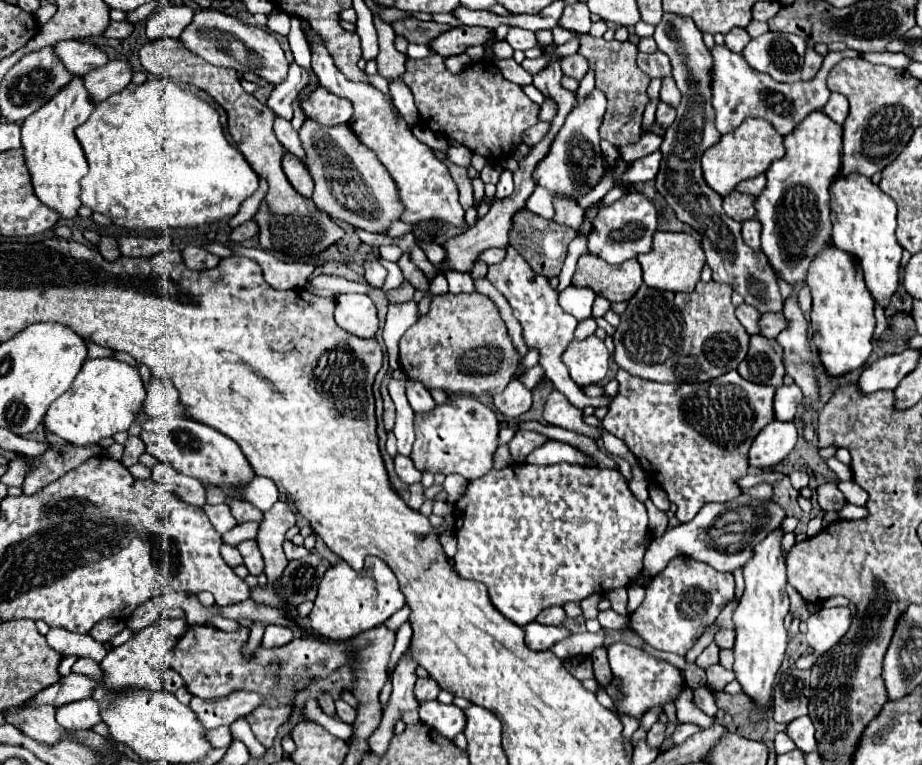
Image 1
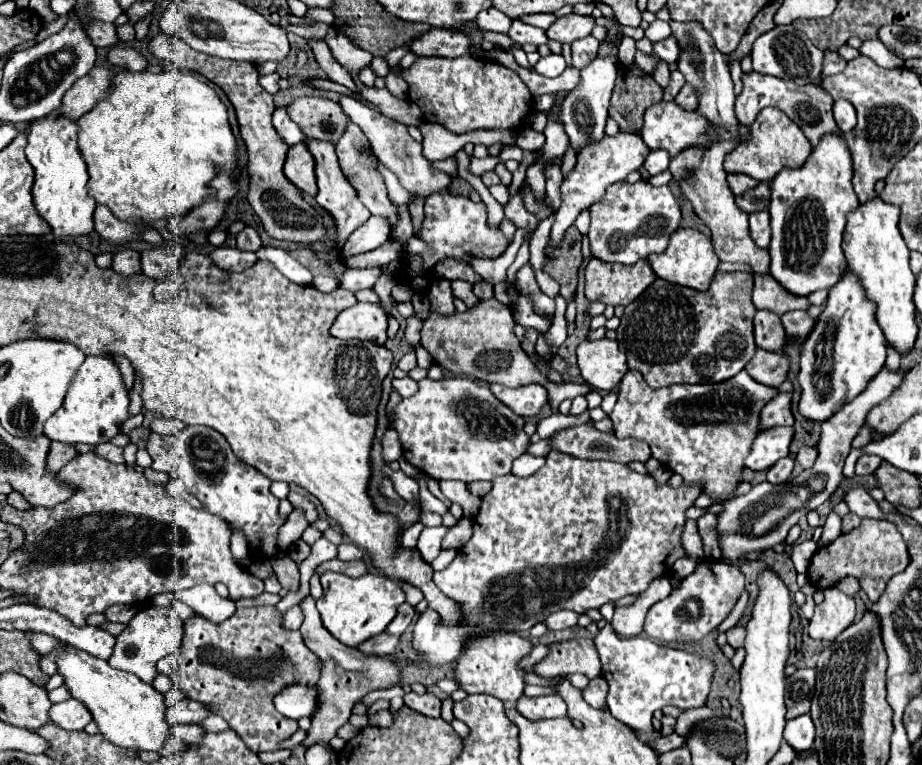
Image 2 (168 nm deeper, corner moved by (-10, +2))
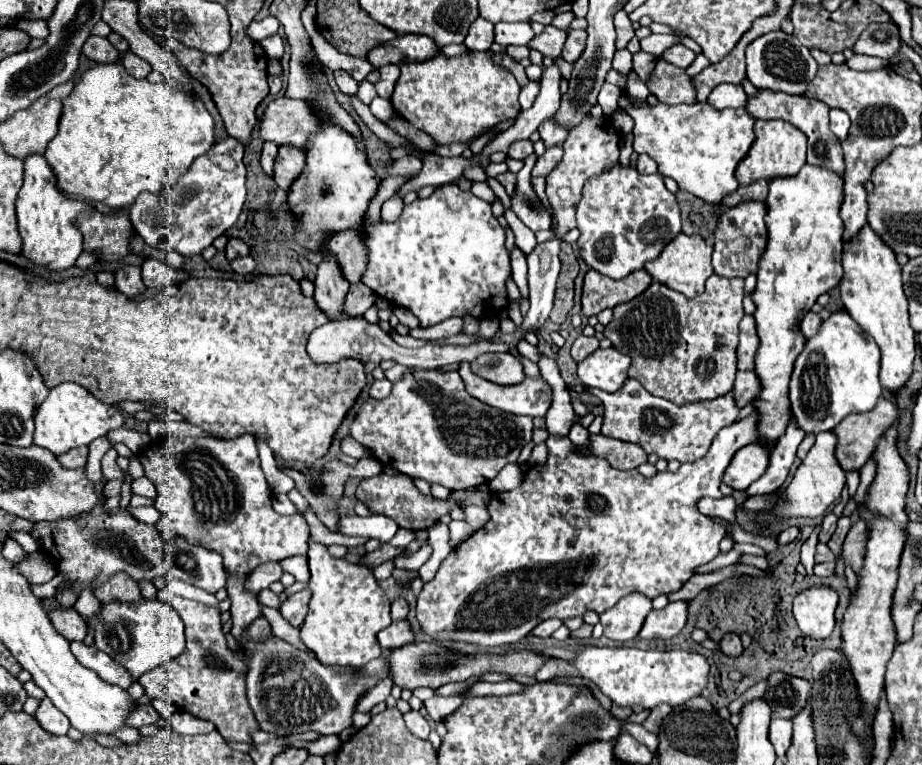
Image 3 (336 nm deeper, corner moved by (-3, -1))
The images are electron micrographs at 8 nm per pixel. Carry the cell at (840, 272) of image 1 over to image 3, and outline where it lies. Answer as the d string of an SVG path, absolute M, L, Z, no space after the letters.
M847 311L833 313L821 331L807 339L805 349L795 361L789 399L797 425L805 433L831 431L851 413L871 411L881 397L883 387L879 383L879 347L859 329L859 325L847 315Z

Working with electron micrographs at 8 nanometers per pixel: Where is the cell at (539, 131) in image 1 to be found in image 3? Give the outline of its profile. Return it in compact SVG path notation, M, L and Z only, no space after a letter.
M525 139L525 141L515 141L515 143L509 147L507 157L511 157L511 159L525 159L525 157L529 157L531 153L533 153L533 143L531 143L529 139Z

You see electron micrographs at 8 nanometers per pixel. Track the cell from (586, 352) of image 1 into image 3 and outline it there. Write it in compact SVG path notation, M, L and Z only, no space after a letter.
M597 349L595 355L589 355L577 365L577 375L583 385L595 387L607 393L615 393L627 381L627 371L631 357L619 353L617 349Z

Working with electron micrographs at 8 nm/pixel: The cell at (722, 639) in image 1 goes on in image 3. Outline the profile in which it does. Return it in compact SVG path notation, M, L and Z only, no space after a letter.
M727 633L727 635L721 639L721 651L723 651L727 657L739 657L739 655L743 653L743 645L741 645L739 635Z

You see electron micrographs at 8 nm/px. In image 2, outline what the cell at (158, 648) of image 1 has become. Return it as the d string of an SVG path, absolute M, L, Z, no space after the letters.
M150 606L142 612L138 612L128 628L118 634L116 638L116 646L114 646L114 654L110 656L110 666L118 668L118 670L128 670L128 672L136 672L140 676L140 680L152 684L154 678L158 676L158 668L156 662L172 652L176 652L176 648L182 642L182 620L176 616L176 612L172 608L160 608L160 606Z

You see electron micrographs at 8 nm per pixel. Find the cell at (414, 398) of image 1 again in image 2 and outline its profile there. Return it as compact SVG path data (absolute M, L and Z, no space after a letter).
M408 376L402 378L402 380L396 380L396 378L394 378L392 386L400 392L402 398L410 398L410 396L414 396L414 394L418 392L418 382L412 380L412 378L408 378Z

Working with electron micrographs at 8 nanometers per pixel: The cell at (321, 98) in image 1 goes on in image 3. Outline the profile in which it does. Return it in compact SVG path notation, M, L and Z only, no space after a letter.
M287 97L273 99L259 123L259 139L263 143L273 141L277 145L305 147L305 139L311 131L317 131L319 121L305 101Z

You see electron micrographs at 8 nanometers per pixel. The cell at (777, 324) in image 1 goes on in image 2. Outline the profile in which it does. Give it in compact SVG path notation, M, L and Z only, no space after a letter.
M792 310L782 316L782 326L786 336L806 338L814 326L814 320L808 316L806 310Z

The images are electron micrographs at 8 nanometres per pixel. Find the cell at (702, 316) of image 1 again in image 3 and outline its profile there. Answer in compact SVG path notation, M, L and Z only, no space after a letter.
M711 275L703 295L687 299L659 281L653 281L647 291L637 299L621 303L613 309L613 321L605 327L605 337L615 349L627 353L633 363L629 375L637 379L651 395L663 397L677 405L697 403L705 399L717 399L733 389L735 381L735 349L737 349L737 327L743 319L743 279L725 279Z

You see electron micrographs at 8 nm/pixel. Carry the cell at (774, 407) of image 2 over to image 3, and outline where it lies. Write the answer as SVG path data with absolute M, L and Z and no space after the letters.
M751 413L747 419L739 421L739 423L733 423L729 427L723 427L709 451L705 457L693 461L693 463L683 463L679 467L679 471L671 473L671 471L663 471L663 473L657 473L655 477L643 477L637 469L631 469L631 471L621 471L621 469L615 469L607 463L607 459L603 457L597 457L597 455L583 455L581 451L577 451L577 447L567 439L567 437L561 437L561 435L549 435L549 439L545 441L547 445L547 451L549 451L549 457L547 457L547 463L543 467L529 467L529 473L527 473L527 479L521 487L515 487L511 491L505 491L505 493L495 493L491 495L491 501L487 505L489 513L491 513L491 519L489 523L479 529L477 533L473 533L465 543L461 543L459 547L455 547L447 559L439 565L439 571L435 575L433 581L425 583L423 589L421 589L421 595L417 599L417 619L421 623L421 629L431 635L433 639L441 639L441 641L465 641L465 643L473 643L473 645L479 645L479 647L495 647L495 645L509 645L509 643L517 643L521 641L537 623L549 619L549 617L557 617L557 619L567 619L567 617L575 617L575 615L583 615L585 611L593 609L597 613L603 613L607 609L611 609L621 597L629 595L629 593L641 593L649 599L655 599L657 595L661 593L673 593L673 591L679 591L689 579L691 575L695 575L695 569L699 565L705 565L709 563L711 559L715 559L719 555L719 543L721 539L725 537L725 527L705 515L699 513L697 509L697 501L705 495L723 495L719 491L719 485L721 485L721 475L725 473L727 465L731 463L733 455L753 443L757 439L757 413Z

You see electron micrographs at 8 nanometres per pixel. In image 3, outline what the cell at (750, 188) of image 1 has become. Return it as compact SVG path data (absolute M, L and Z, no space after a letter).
M623 95L618 102L635 121L633 149L647 153L659 165L659 173L677 181L683 191L707 203L721 203L721 199L733 193L739 183L735 179L735 167L743 159L743 153L755 141L755 119L745 107L717 111L709 103L695 105L641 105L634 107Z

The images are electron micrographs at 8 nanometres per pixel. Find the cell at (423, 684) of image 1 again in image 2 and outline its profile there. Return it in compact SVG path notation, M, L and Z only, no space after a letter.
M408 692L408 694L404 696L404 704L406 704L408 708L412 708L412 710L424 714L424 716L434 716L434 718L440 716L440 706L442 706L440 698L434 696L434 694L430 694L430 692L424 692L424 694Z

